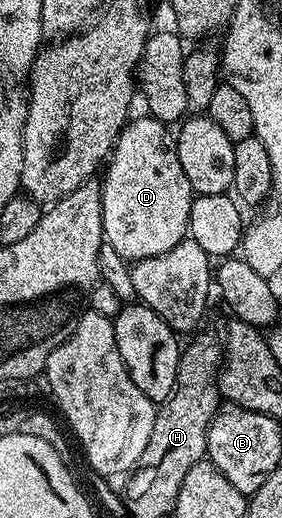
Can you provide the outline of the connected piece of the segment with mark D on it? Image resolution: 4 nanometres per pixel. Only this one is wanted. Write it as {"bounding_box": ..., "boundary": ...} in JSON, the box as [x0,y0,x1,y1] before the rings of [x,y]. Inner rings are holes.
{"bounding_box":[101,116,193,263],"boundary":[[[142,116],[123,126],[101,177],[103,239],[129,263],[165,255],[185,240],[193,200],[191,184],[177,159],[172,130],[153,116]]]}

